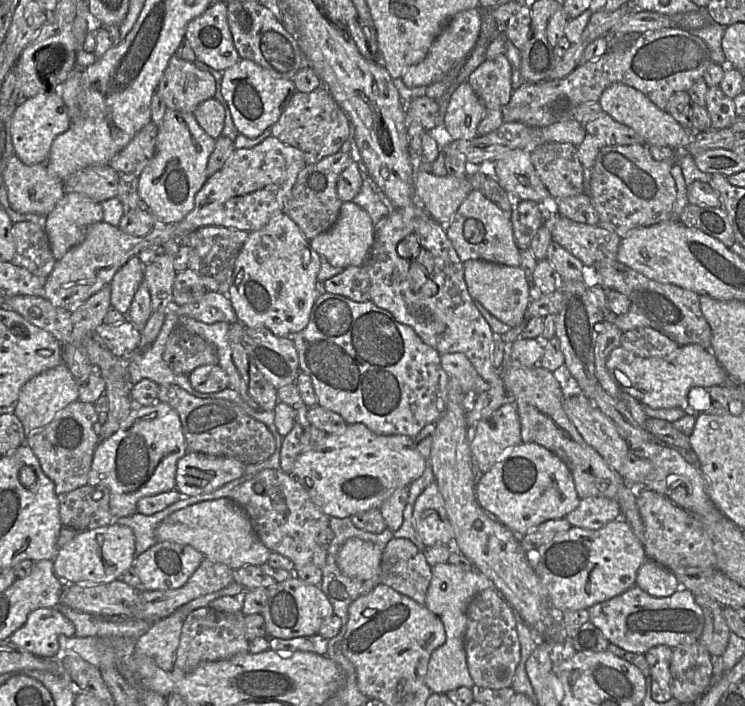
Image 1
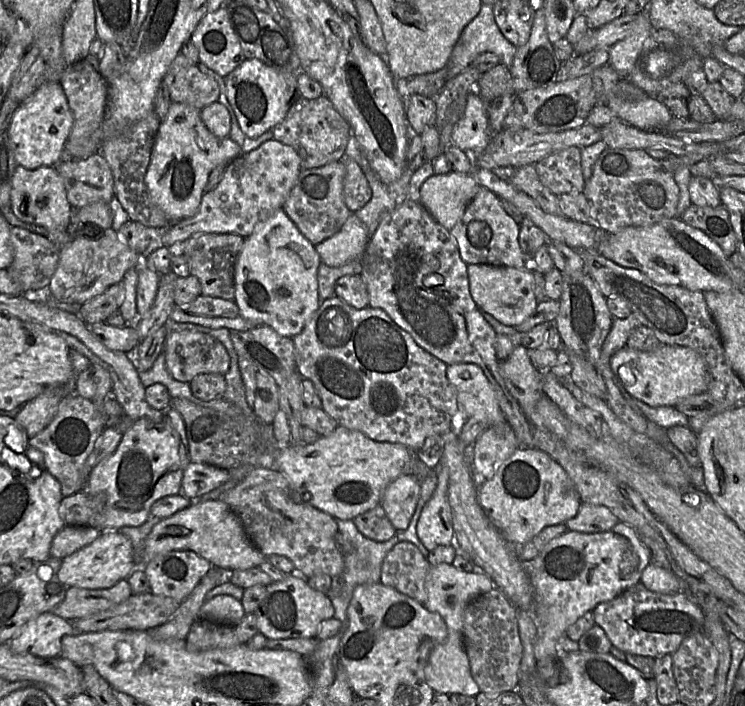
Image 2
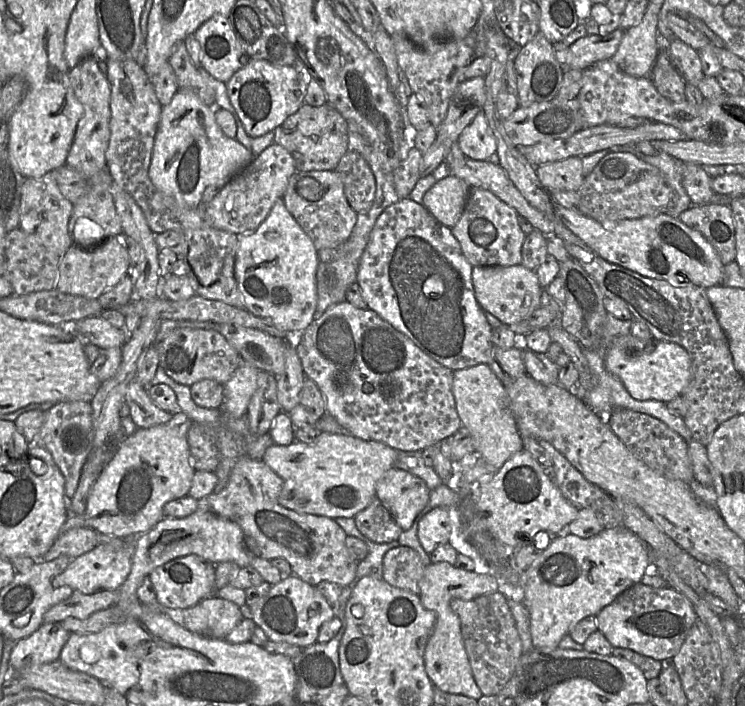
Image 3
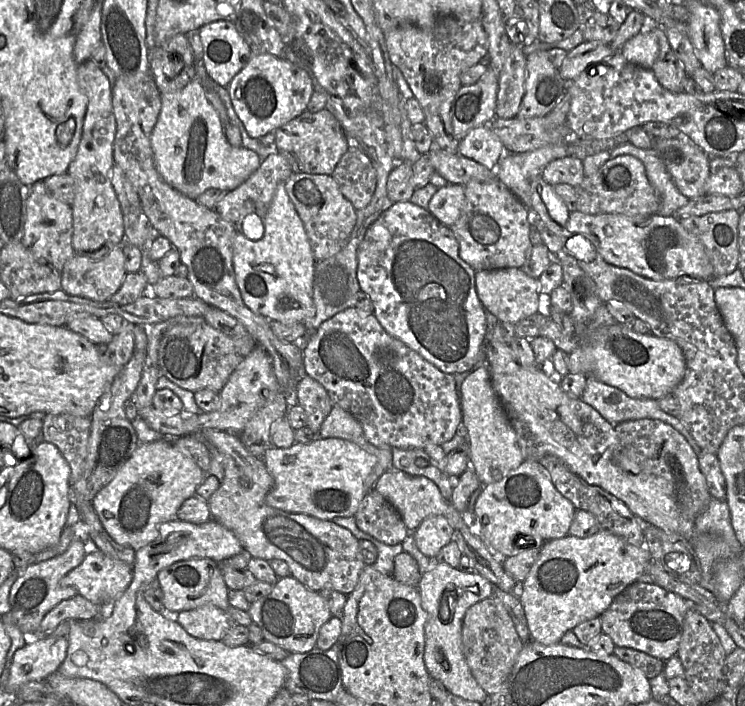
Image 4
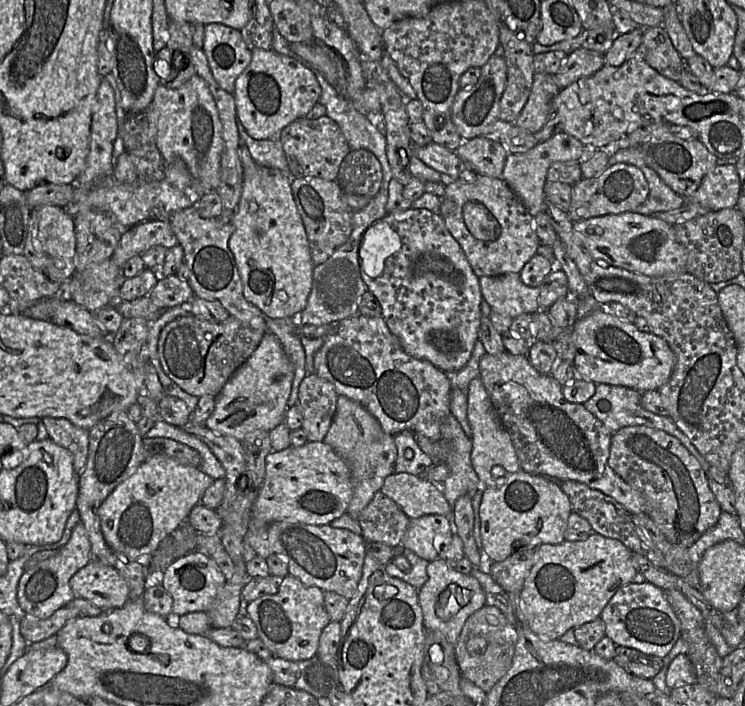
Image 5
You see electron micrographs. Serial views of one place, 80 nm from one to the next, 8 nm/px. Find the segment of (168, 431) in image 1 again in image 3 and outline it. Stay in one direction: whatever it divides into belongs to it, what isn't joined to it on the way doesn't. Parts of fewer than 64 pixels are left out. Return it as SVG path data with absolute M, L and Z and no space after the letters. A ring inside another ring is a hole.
M183 411L172 412L172 418L165 424L149 428L138 428L128 435L112 460L103 468L88 496L87 508L83 514L69 513L61 527L61 533L72 528L86 527L98 531L101 535L127 538L139 537L150 531L165 518L164 505L172 500L187 496L192 485L196 469L191 461L187 432L192 420Z

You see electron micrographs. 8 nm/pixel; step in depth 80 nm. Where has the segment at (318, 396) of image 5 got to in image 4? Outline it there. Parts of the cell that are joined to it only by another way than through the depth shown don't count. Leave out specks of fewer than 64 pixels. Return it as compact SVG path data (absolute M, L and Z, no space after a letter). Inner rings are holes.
M307 374L298 382L297 400L306 415L306 427L313 433L319 430L330 413L333 403L325 388Z

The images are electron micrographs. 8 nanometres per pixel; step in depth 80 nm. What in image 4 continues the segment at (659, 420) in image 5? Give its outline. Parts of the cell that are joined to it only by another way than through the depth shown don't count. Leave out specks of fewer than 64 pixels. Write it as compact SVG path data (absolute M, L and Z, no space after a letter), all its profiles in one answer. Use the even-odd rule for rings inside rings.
M592 375L586 376L586 387L581 399L613 426L643 418L661 420L680 432L696 455L702 450L683 422L678 417L664 412L656 399L632 398L624 391L604 384Z

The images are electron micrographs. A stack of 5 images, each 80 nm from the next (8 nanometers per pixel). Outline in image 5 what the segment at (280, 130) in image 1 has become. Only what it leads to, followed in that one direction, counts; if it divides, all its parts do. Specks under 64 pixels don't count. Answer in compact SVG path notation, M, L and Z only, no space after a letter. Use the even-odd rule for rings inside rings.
M326 114L318 119L296 119L279 132L278 140L282 144L290 173L297 178L336 180L339 167L351 150L338 124Z

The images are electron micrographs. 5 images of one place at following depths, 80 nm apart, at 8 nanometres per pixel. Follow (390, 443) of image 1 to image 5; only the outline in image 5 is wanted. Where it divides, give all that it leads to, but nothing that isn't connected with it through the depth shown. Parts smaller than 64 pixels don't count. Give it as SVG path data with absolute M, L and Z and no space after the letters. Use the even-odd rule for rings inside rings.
M307 442L299 447L289 446L271 451L265 458L265 478L252 506L251 522L256 528L267 528L277 521L299 521L311 525L326 525L347 513L353 497L353 481L343 459L325 442Z

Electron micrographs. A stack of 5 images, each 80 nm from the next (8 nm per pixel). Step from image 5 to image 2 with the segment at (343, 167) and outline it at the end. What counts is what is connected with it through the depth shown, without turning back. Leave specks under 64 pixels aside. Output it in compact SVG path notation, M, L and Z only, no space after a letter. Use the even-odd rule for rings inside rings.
M351 157L341 160L345 166L343 180L343 199L351 212L365 206L372 197L372 190L359 164Z

